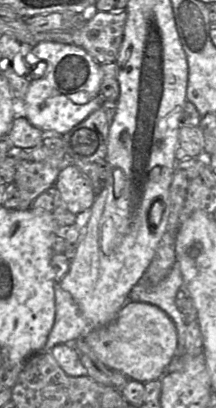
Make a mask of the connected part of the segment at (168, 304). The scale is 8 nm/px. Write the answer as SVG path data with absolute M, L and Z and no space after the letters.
M176 260L169 274L155 286L138 282L131 290L127 301L146 302L163 310L174 322L177 330L177 348L175 355L183 357L185 353L186 323L175 304L177 292L183 285L183 278Z

